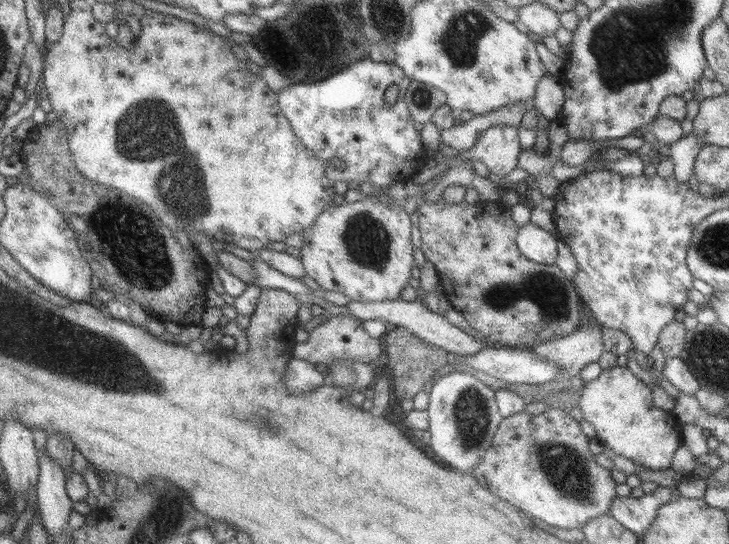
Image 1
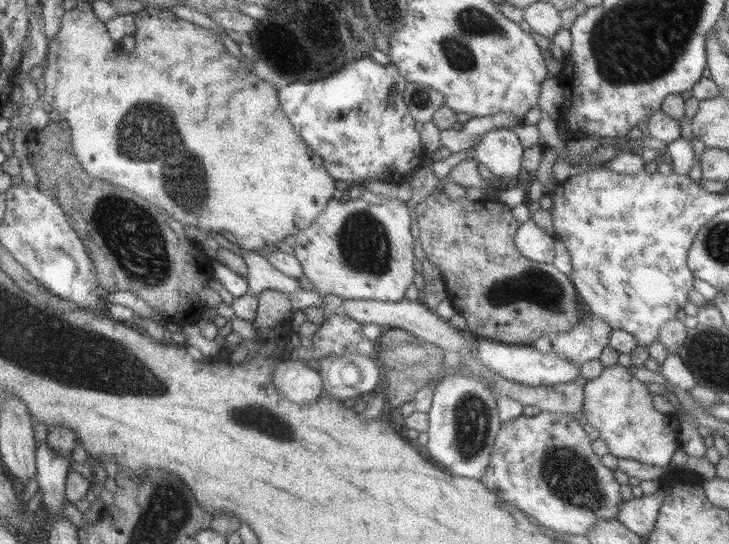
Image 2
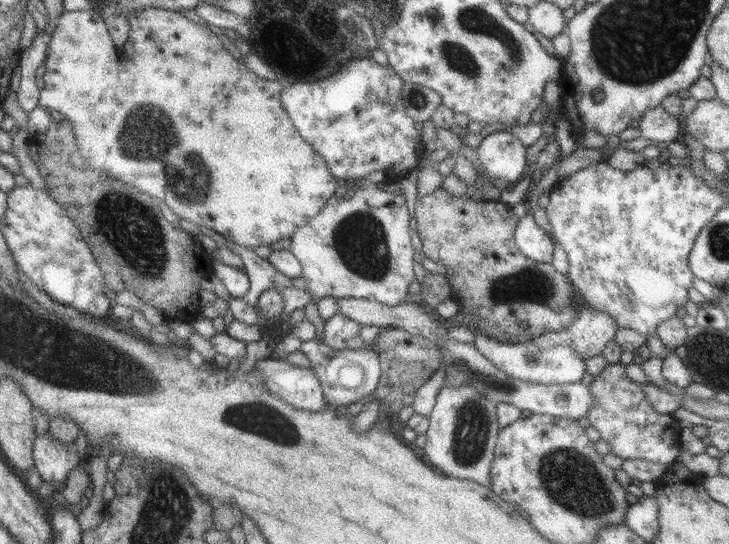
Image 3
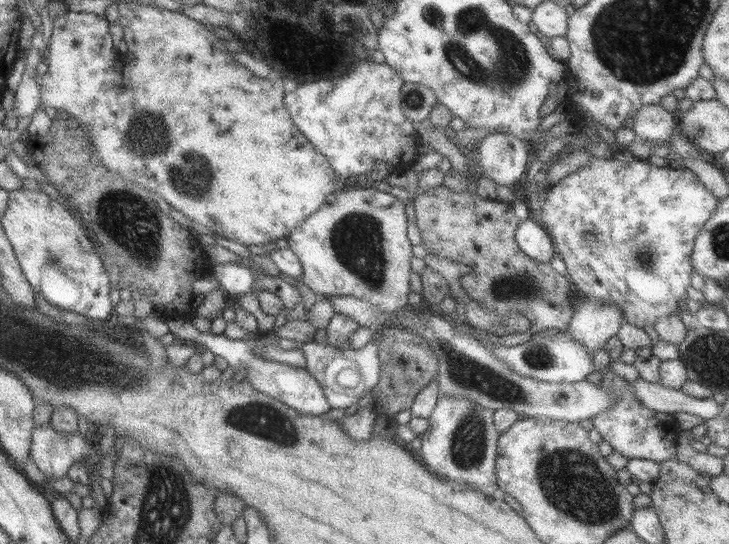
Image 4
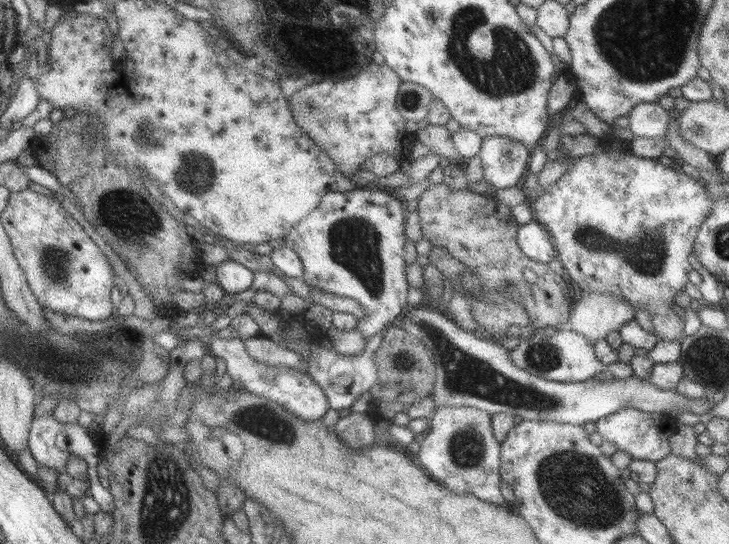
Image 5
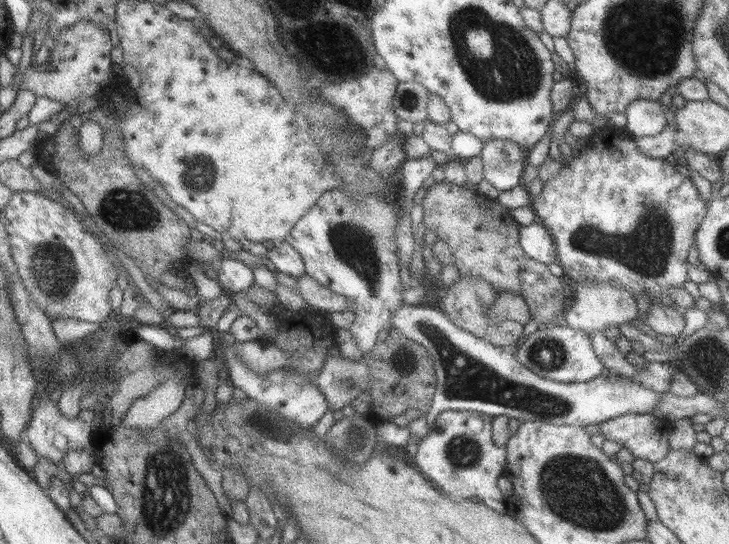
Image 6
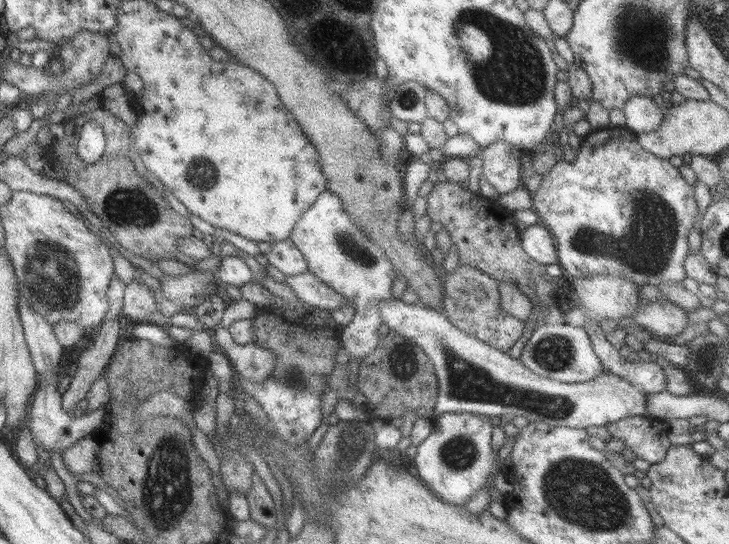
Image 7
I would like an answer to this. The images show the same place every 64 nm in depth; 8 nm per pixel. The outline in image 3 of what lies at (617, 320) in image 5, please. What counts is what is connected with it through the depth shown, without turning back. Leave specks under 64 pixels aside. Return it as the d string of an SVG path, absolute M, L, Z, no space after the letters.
M585 304L577 308L577 316L569 324L569 327L562 329L560 332L541 334L535 338L535 342L539 348L567 345L567 347L571 347L573 351L579 353L583 359L586 359L601 353L603 347L614 338L617 330L618 327L614 324L611 315L607 315L603 311L595 311Z

